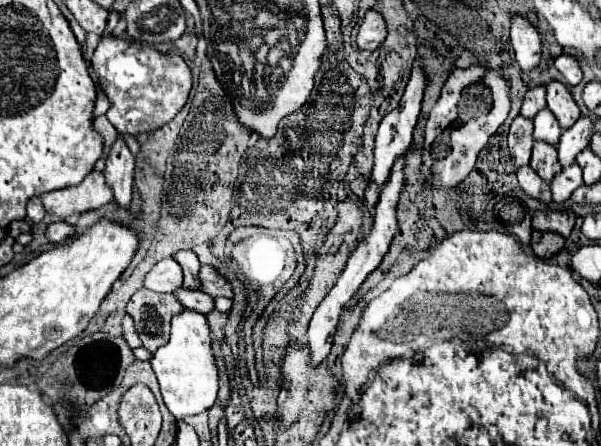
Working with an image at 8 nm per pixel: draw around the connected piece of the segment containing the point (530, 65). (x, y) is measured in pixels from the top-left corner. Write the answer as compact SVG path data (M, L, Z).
M516 16L512 20L510 40L512 40L514 54L516 54L516 62L520 64L522 72L532 72L540 64L540 36L538 36L538 30L528 20Z

